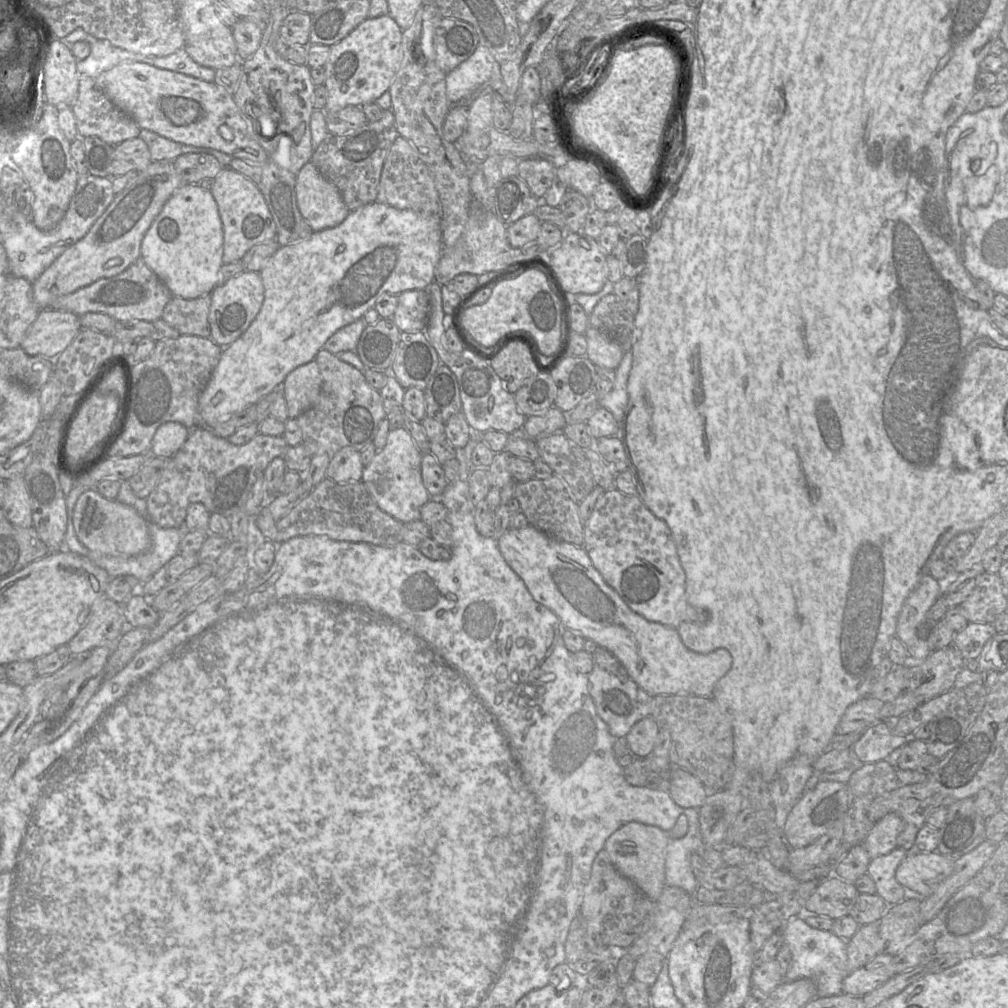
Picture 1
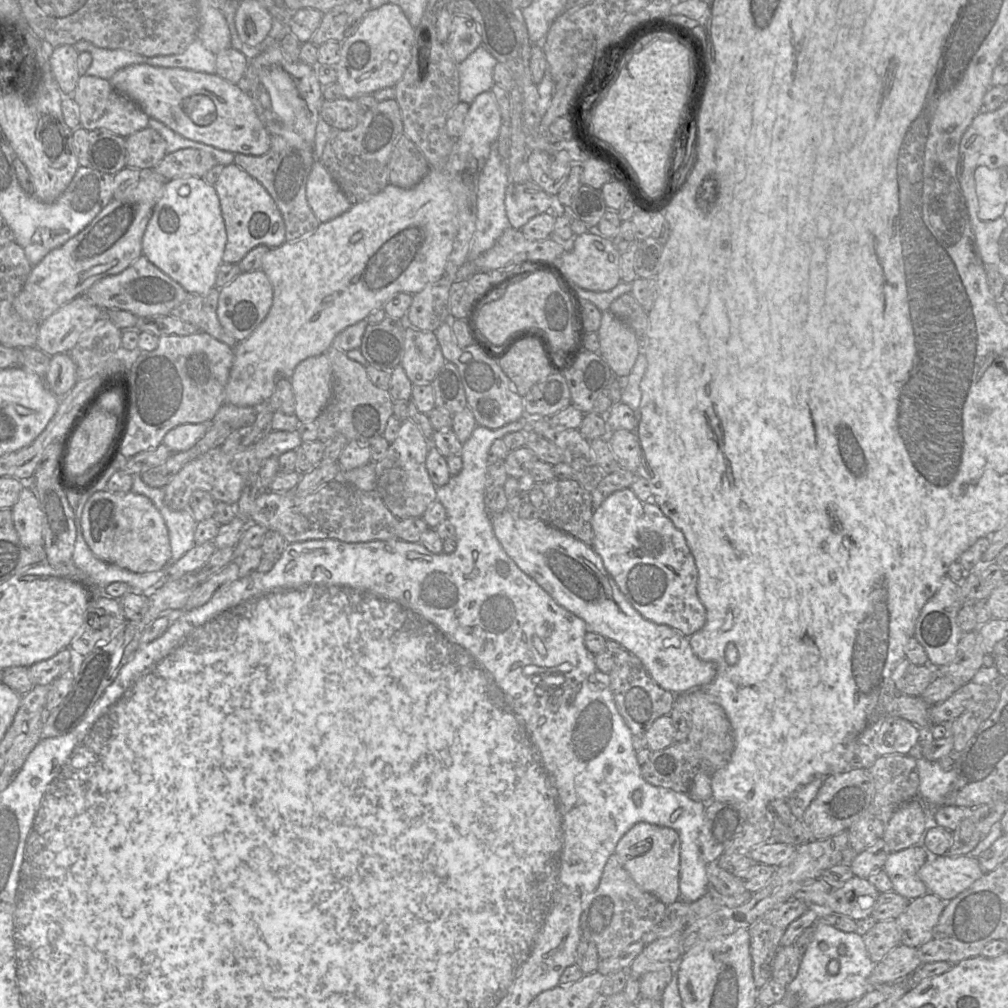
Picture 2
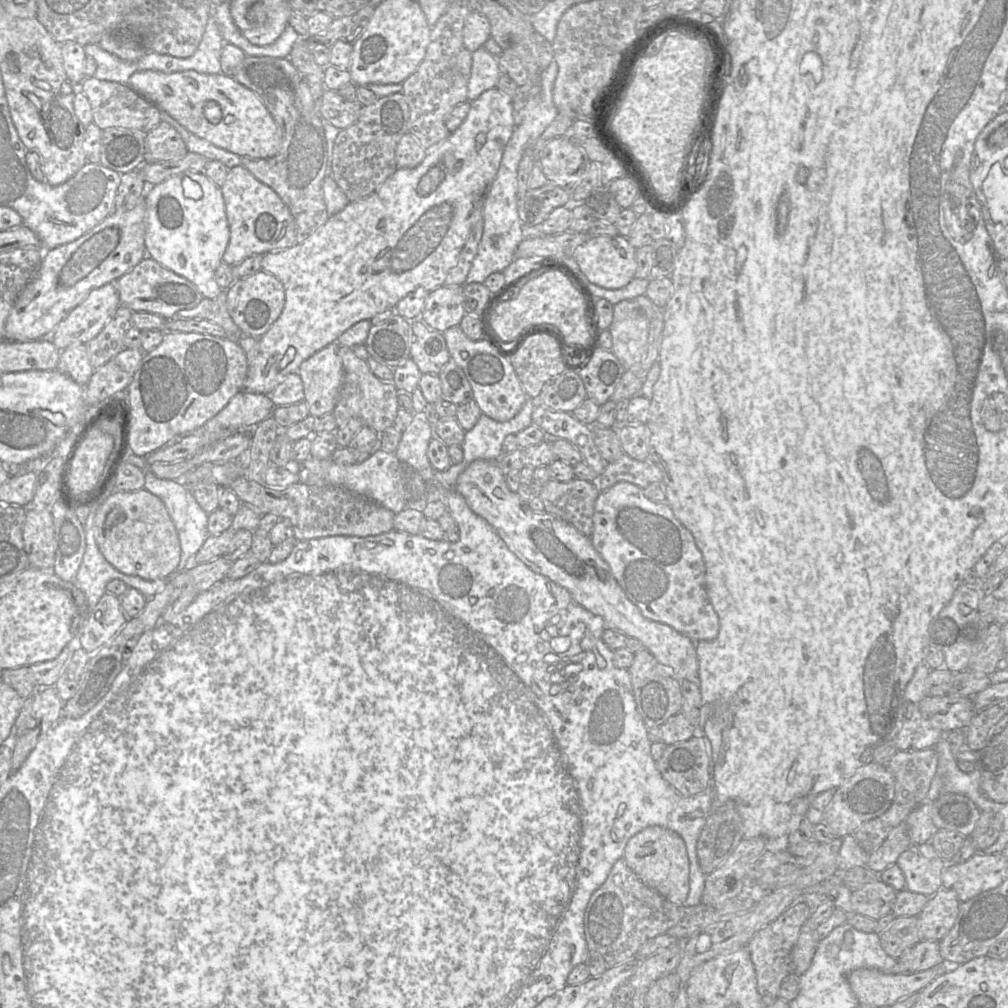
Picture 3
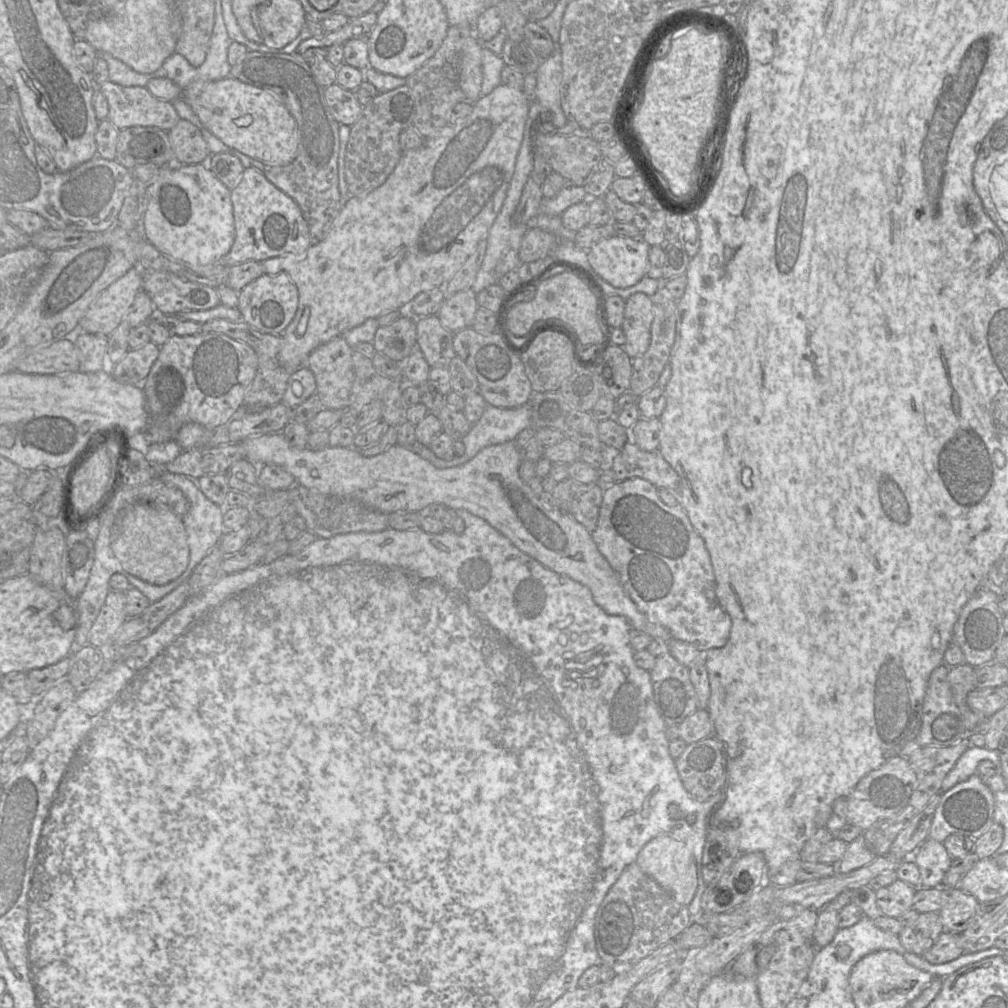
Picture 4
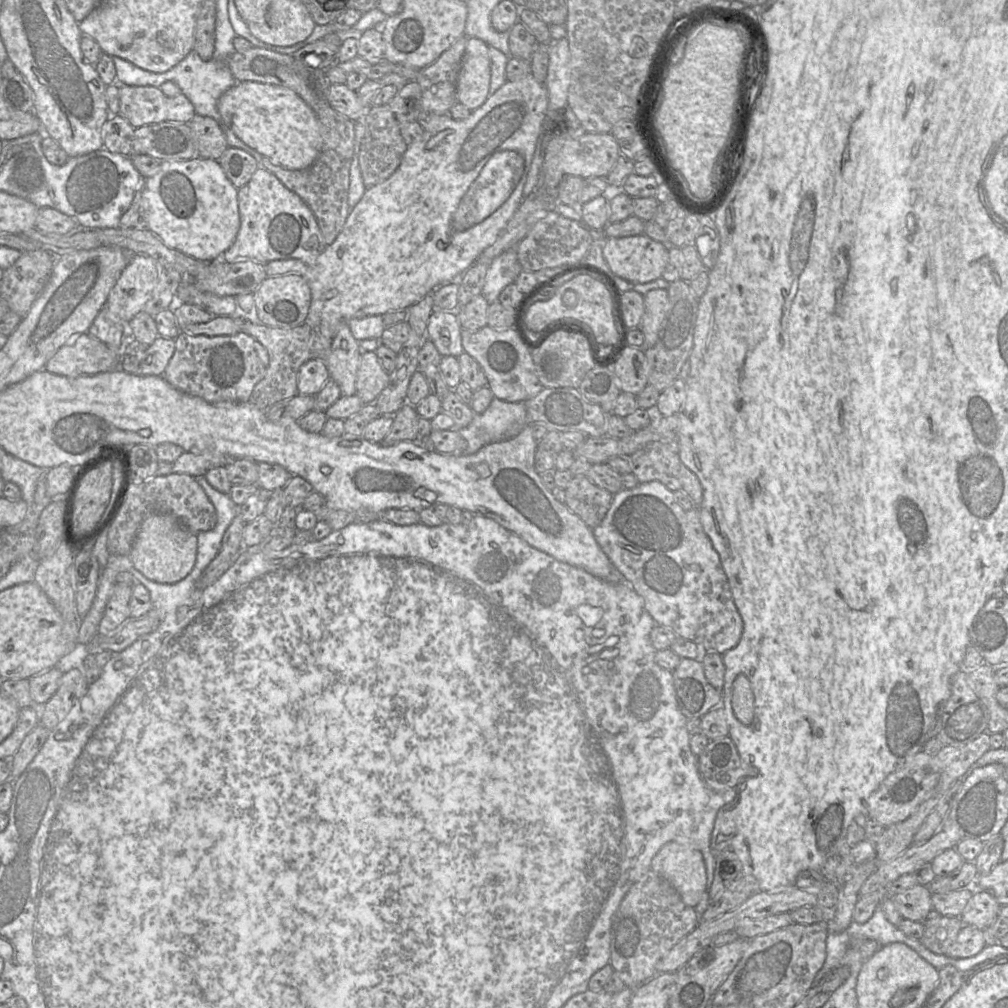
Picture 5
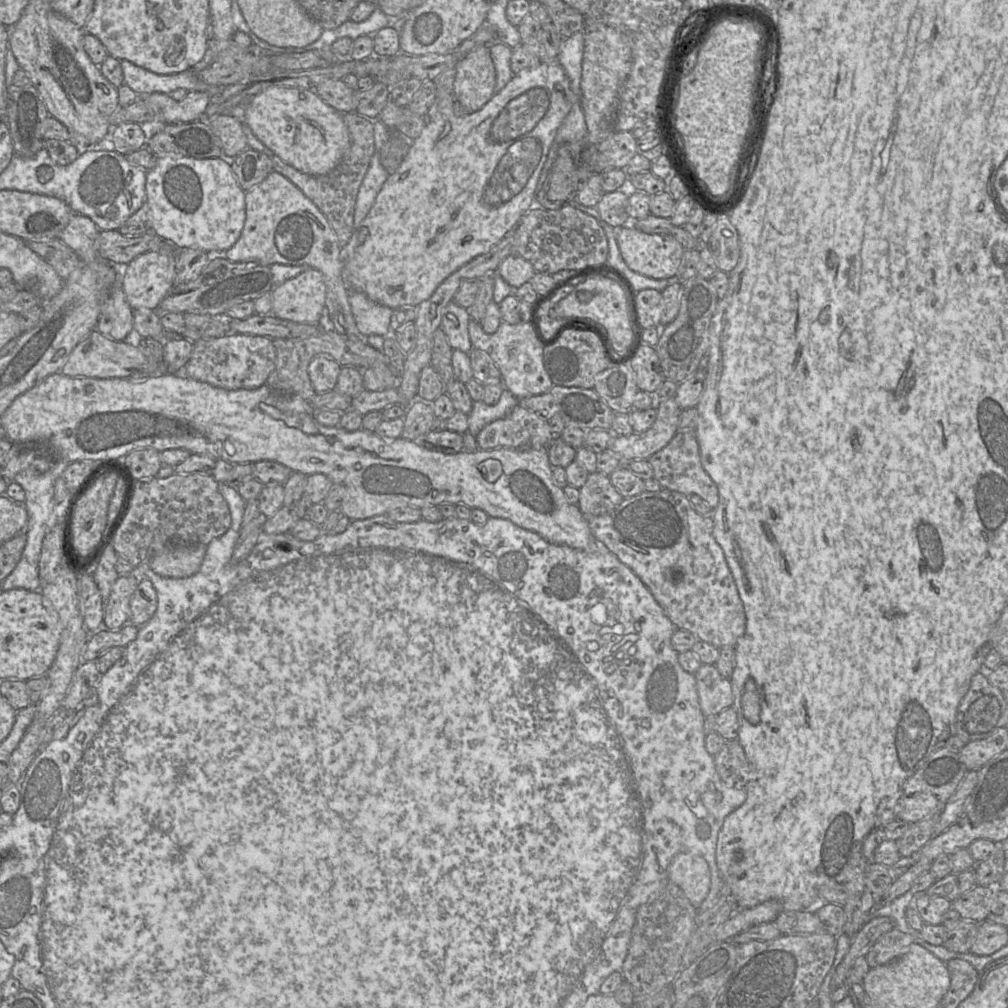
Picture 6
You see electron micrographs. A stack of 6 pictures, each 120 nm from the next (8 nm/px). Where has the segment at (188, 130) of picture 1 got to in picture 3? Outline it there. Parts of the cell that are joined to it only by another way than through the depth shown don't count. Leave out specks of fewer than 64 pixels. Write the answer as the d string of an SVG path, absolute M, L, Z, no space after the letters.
M142 70L131 75L128 85L195 135L240 157L269 158L280 150L281 128L259 96L233 76Z

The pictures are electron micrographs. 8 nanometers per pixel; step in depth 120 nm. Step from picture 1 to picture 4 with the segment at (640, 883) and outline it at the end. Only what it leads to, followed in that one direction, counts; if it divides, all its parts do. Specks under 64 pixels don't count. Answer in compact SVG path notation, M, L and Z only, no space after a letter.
M662 834L650 840L638 853L638 866L680 904L688 906L698 887L697 866L689 846L682 840Z

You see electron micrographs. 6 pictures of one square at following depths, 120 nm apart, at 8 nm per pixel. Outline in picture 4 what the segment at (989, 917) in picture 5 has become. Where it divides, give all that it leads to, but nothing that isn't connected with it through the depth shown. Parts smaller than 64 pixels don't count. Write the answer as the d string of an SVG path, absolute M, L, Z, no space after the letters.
M959 888L946 889L948 890L945 904L937 913L944 932L962 933L975 916L980 903L973 895Z

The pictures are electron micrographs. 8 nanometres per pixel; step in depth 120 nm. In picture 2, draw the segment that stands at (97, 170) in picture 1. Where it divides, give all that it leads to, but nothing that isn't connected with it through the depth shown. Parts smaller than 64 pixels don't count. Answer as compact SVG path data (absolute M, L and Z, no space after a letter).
M107 129L88 131L90 167L115 174L126 167L126 137Z

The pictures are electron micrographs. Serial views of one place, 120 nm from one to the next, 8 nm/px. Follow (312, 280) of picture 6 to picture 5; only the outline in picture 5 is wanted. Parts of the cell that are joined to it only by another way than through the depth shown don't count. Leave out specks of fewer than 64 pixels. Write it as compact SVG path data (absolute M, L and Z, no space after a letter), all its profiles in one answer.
M297 274L267 277L253 297L258 322L274 328L304 324L311 303L307 279Z

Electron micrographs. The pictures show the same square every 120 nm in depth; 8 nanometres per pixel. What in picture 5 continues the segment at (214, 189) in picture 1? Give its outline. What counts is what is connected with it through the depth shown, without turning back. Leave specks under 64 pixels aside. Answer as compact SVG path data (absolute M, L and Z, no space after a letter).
M258 167L248 183L238 188L238 206L240 228L232 245L221 256L221 260L225 262L254 260L266 264L273 260L296 259L312 267L327 246L311 209L265 168Z

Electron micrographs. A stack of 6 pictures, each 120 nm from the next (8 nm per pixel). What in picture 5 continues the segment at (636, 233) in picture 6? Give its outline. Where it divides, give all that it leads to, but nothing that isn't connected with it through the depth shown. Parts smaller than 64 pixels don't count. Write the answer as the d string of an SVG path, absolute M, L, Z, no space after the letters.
M641 234L606 238L602 253L611 272L632 284L662 278L668 264L669 245Z

